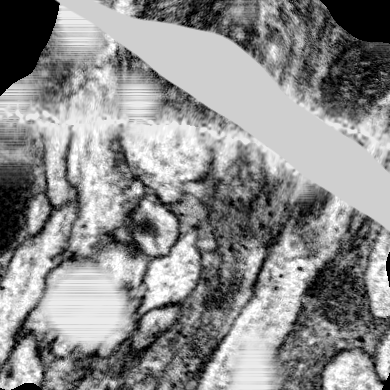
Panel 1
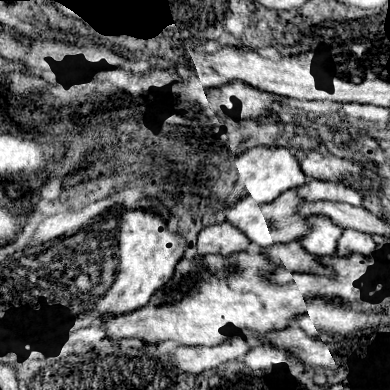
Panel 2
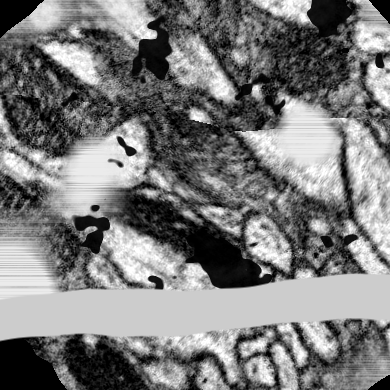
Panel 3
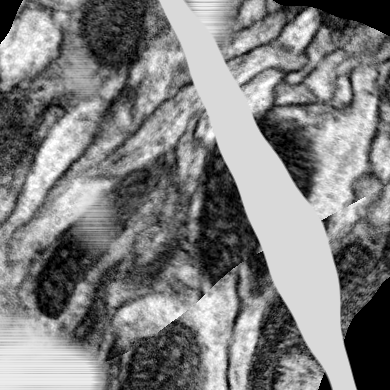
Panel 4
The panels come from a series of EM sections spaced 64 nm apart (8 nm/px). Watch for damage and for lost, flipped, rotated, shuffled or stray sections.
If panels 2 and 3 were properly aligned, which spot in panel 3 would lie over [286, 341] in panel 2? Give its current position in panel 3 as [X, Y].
[175, 364]

